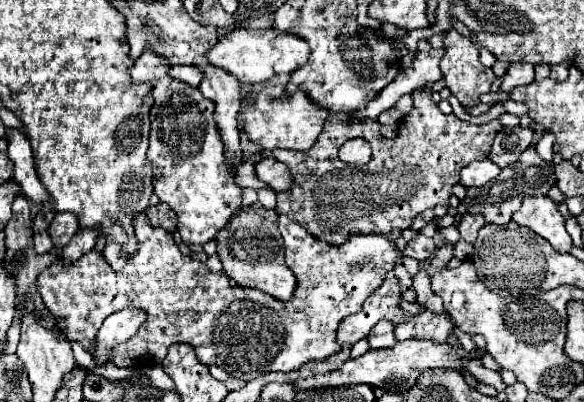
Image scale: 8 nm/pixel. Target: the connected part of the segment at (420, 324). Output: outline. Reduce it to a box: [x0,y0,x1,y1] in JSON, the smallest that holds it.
[394,308,454,342]

